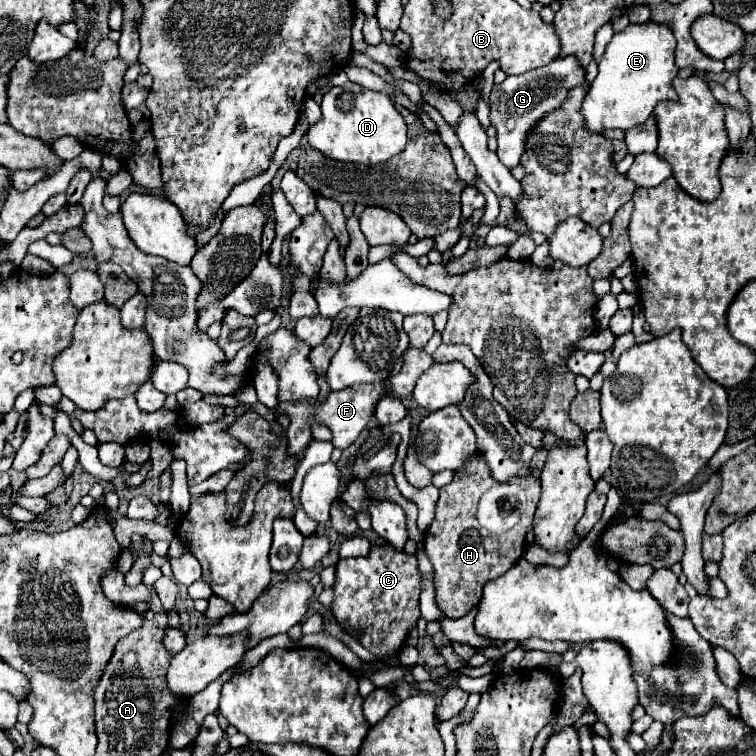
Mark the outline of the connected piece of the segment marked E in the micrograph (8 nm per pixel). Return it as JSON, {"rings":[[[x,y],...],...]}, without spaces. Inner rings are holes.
{"rings":[[[629,23],[623,31],[615,33],[599,61],[599,73],[583,101],[585,127],[593,133],[603,129],[631,129],[649,119],[659,101],[677,101],[673,79],[677,77],[675,65],[675,37],[663,23]]]}

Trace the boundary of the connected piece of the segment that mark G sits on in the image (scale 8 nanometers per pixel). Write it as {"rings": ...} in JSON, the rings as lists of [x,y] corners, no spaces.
{"rings":[[[559,57],[551,65],[543,69],[535,69],[531,73],[519,77],[507,77],[499,87],[493,87],[491,93],[491,125],[497,127],[497,157],[505,167],[519,165],[521,155],[525,153],[525,141],[531,129],[551,111],[559,109],[565,101],[569,89],[583,85],[585,69],[575,57]]]}

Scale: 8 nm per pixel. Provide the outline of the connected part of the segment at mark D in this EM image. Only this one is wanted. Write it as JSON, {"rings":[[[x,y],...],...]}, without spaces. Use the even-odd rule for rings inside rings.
{"rings":[[[347,81],[341,87],[331,87],[321,101],[323,117],[309,127],[309,145],[335,161],[377,165],[401,153],[407,143],[407,127],[393,101],[381,93]]]}

